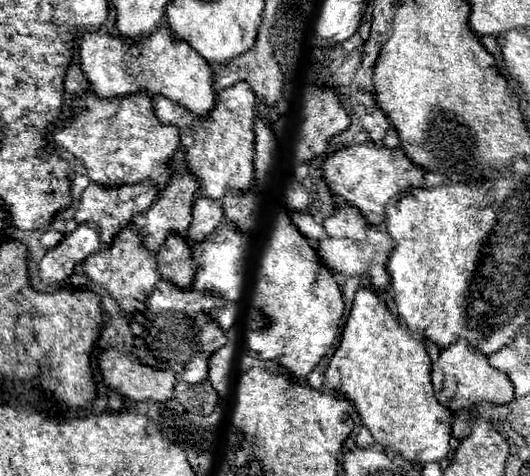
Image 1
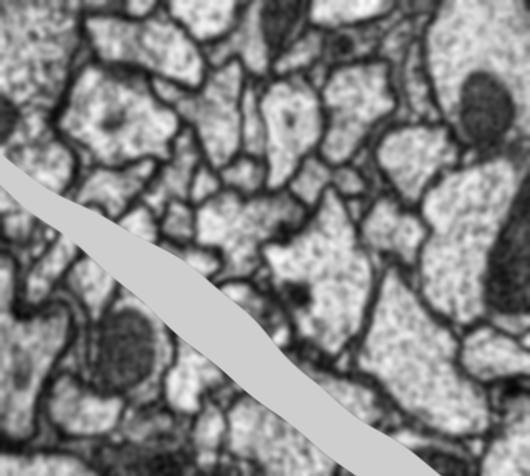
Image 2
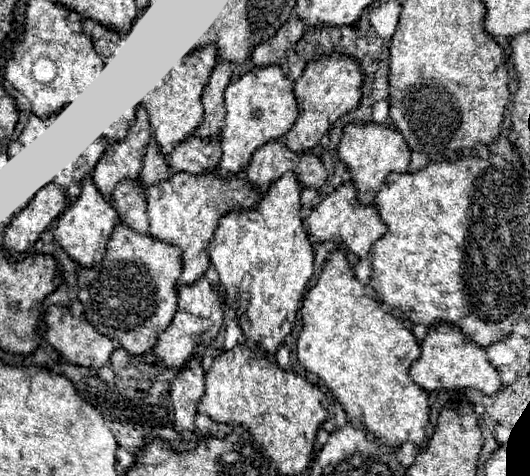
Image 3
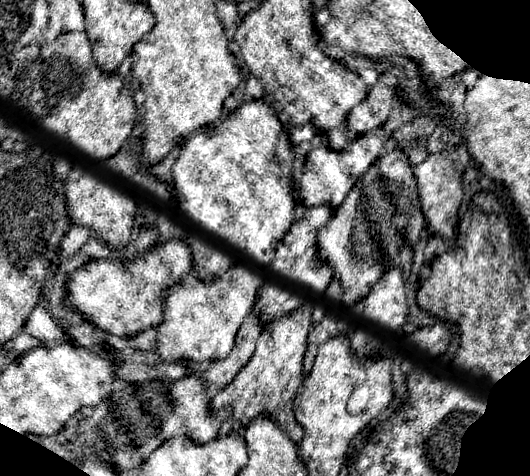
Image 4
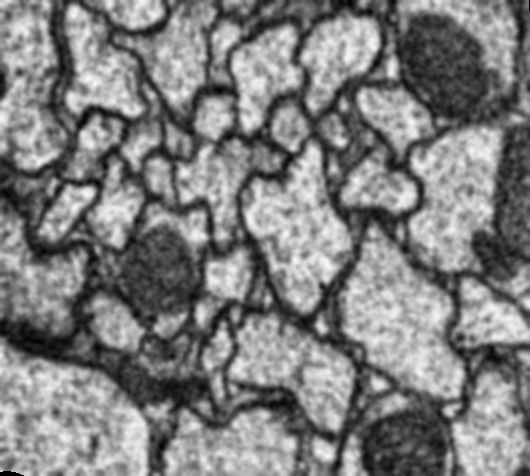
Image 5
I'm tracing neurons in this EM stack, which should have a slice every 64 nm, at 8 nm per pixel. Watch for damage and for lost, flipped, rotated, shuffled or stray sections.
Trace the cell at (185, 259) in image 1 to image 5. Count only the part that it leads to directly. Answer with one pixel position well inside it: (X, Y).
(158, 174)

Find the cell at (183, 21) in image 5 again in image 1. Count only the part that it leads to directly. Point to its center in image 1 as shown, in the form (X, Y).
(219, 147)

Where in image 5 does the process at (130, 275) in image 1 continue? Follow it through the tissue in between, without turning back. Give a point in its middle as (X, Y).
(112, 219)

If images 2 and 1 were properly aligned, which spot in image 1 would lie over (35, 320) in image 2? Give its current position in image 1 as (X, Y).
(64, 291)

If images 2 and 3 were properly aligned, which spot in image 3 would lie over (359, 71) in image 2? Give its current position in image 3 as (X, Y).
(329, 76)

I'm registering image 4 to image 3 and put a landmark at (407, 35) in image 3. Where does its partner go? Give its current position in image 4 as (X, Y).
(21, 299)

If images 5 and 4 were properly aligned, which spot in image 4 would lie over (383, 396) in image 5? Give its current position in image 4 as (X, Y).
(229, 4)

